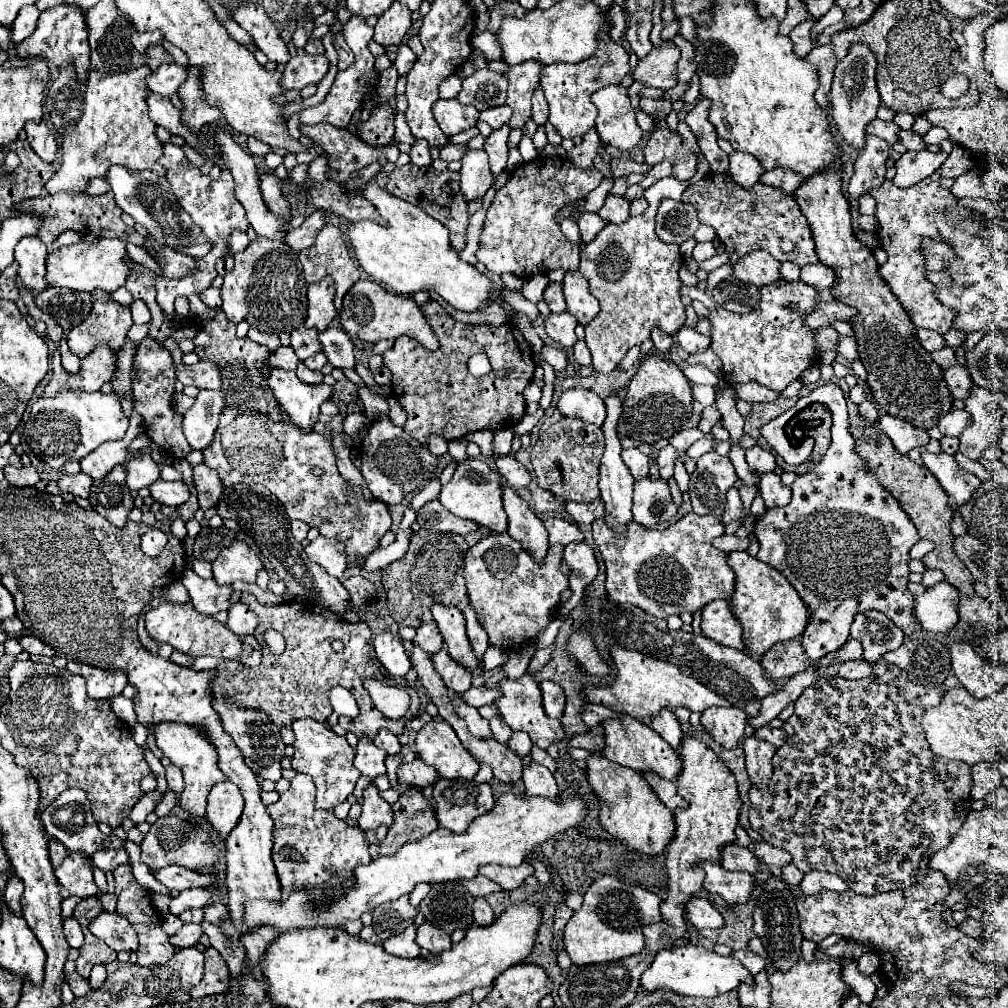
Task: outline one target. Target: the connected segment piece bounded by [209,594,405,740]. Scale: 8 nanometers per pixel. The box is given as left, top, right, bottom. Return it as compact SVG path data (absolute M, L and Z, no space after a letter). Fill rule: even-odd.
M243 594L241 598L247 602L247 606L257 612L265 614L255 628L255 638L259 644L267 646L263 642L263 630L275 628L285 636L285 652L281 656L273 656L271 652L263 652L263 662L257 668L247 668L243 664L223 664L219 662L215 666L215 678L209 686L209 692L213 698L227 696L233 702L237 702L241 708L253 708L261 710L269 716L269 720L275 726L291 726L293 720L299 718L313 718L313 720L327 720L331 716L331 704L329 704L329 690L333 686L343 686L347 688L357 704L359 704L359 714L355 718L345 718L341 716L341 726L347 732L353 732L357 738L367 736L373 740L381 728L389 728L393 734L401 736L405 728L405 720L391 720L383 716L379 710L373 710L371 698L367 690L363 688L361 680L363 678L379 678L379 680L389 680L389 674L377 660L373 646L371 646L371 630L365 622L345 622L341 616L317 608L309 602L283 602L279 606L261 606L251 594ZM331 640L343 640L345 650L337 654L331 648Z

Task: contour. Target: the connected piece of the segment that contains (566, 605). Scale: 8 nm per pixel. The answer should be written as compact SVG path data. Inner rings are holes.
M569 544L565 546L563 550L563 560L571 566L573 574L569 576L571 580L571 592L573 596L559 604L557 608L557 616L563 618L567 616L581 600L583 600L583 590L585 590L585 584L591 584L599 572L599 564L597 564L597 558L595 558L595 552L585 544Z

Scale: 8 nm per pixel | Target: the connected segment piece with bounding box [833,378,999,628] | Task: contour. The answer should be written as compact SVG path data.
M835 378L833 382L843 390L845 398L847 398L849 428L851 428L851 436L855 438L855 452L865 462L865 470L875 474L875 478L879 480L879 484L887 492L893 492L893 498L901 504L901 508L905 510L909 520L915 524L919 536L923 540L935 542L935 548L923 558L923 564L925 564L925 568L937 568L937 570L945 572L945 578L953 586L959 588L959 594L961 594L959 618L963 622L967 622L969 626L973 626L973 628L977 628L977 626L989 628L991 624L999 624L997 612L991 608L991 604L987 600L983 600L983 598L979 598L975 594L971 572L961 564L961 560L957 560L957 556L955 556L955 552L951 548L951 544L953 544L953 536L951 536L951 516L953 516L953 512L949 510L949 496L945 496L945 490L941 488L941 484L937 484L937 478L927 468L915 464L907 456L901 456L893 448L889 436L879 430L877 422L869 422L857 412L857 404L853 404L849 400L849 386L847 386L847 382L843 378Z

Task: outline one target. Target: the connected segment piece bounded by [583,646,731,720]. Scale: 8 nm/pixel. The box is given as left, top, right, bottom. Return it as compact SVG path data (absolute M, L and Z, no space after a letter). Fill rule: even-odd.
M619 646L611 648L611 656L613 656L615 668L617 668L615 682L605 688L587 686L583 690L583 694L587 696L589 702L611 706L617 714L629 714L629 716L641 720L645 716L657 718L663 708L675 710L675 708L683 706L683 708L689 708L691 712L703 712L711 706L731 706L723 696L715 694L713 690L709 690L707 686L697 682L693 676L685 676L677 666L673 666L669 662L661 662L657 658L649 658L641 652L619 648Z

